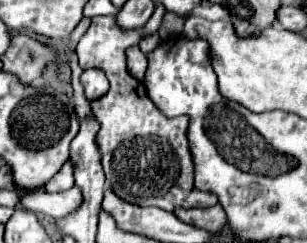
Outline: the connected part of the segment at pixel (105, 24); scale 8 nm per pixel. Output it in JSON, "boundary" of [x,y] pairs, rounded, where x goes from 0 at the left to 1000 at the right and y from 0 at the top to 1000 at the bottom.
{"boundary":[[[306,70],[287,128],[267,144],[267,160],[248,185],[248,226],[261,251],[267,284],[326,284],[345,300],[358,333],[358,374],[326,399],[293,416],[293,440],[326,506],[313,588],[332,630],[332,687],[339,720],[352,745],[352,770],[410,835],[456,844],[456,852],[521,852],[547,877],[573,868],[580,852],[619,860],[619,852],[691,852],[710,835],[710,811],[697,794],[664,794],[632,770],[632,679],[625,679],[625,638],[612,613],[612,572],[606,572],[606,531],[612,531],[612,481],[580,473],[580,481],[541,481],[476,391],[469,350],[436,325],[417,284],[410,284],[410,226],[404,210],[430,185],[456,177],[456,128],[384,128],[371,70]]]}

